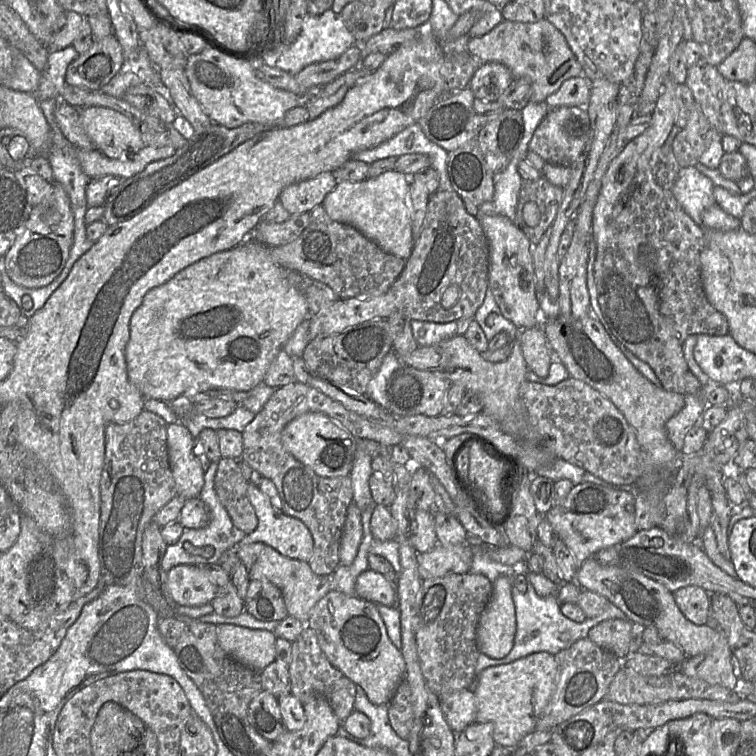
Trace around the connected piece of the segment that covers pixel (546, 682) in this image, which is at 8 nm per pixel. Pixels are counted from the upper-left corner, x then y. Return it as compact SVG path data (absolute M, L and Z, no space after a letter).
M535 652L508 664L485 668L469 689L476 697L476 723L491 722L499 746L514 746L535 730L557 684L557 662L549 652Z

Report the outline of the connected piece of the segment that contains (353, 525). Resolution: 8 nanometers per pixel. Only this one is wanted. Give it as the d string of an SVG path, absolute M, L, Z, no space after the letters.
M354 502L348 507L346 521L340 541L340 564L350 565L357 553L363 538L362 511Z

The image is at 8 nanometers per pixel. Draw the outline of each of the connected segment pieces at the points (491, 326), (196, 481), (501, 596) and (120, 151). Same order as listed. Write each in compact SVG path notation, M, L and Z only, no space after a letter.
M487 288L483 304L473 319L481 326L489 342L501 332L509 335L510 343L515 341L518 328L501 314L490 288Z
M180 422L167 425L167 448L177 495L198 497L204 485L204 471L193 452L194 438Z
M514 575L498 577L491 598L477 628L479 651L491 658L503 658L512 649L516 634L516 609L512 598Z
M85 107L79 110L79 118L95 148L111 159L130 157L145 146L132 121L113 109Z

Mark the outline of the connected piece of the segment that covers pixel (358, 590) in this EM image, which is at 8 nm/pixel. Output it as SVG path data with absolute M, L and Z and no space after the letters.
M373 570L362 572L355 583L355 595L361 599L385 606L397 606L398 596L395 583Z

